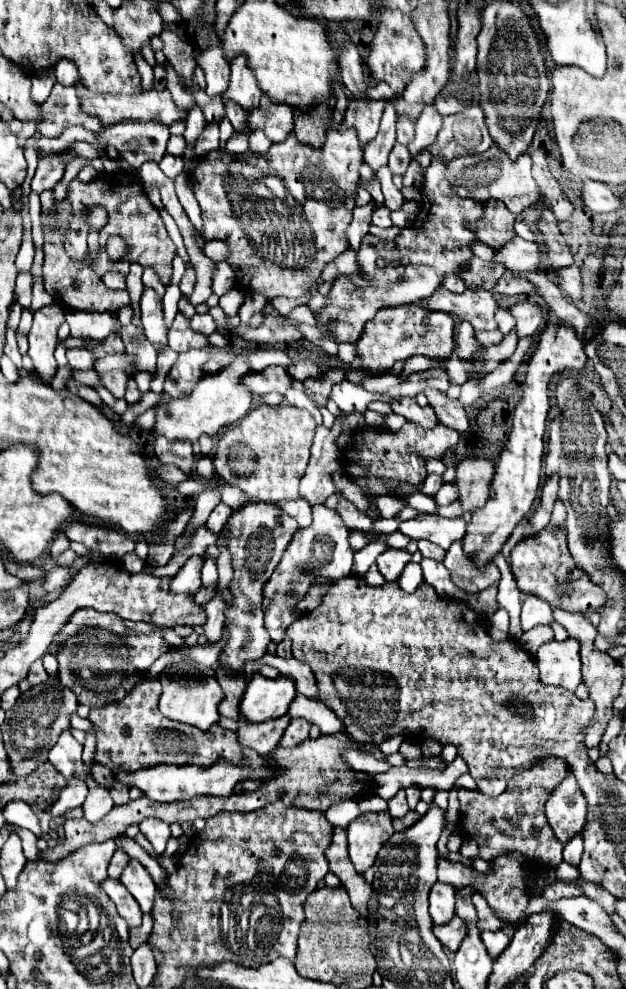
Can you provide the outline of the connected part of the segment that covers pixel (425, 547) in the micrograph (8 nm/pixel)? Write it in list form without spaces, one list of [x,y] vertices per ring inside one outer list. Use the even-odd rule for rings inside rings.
[[[420,540],[420,542],[418,542],[418,550],[422,552],[424,558],[436,560],[436,562],[444,562],[444,554],[446,554],[446,552],[444,552],[440,546],[436,546],[436,544],[428,542],[428,540]]]

